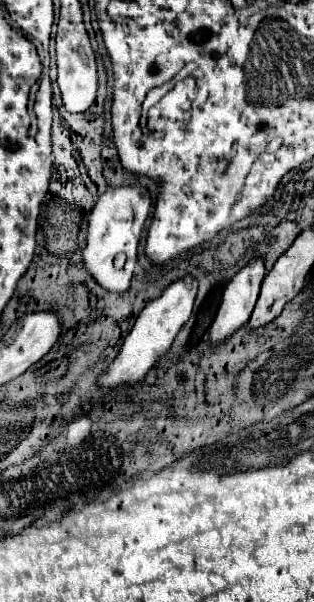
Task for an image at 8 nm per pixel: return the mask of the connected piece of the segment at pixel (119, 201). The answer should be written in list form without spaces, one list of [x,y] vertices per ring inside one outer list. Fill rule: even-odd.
[[[121,186],[121,188],[111,188],[107,190],[103,196],[99,196],[99,200],[95,202],[95,206],[89,212],[89,228],[87,228],[87,240],[85,240],[85,248],[81,254],[81,262],[85,266],[85,270],[89,272],[89,276],[93,276],[93,280],[103,286],[109,292],[125,292],[129,288],[131,276],[133,276],[133,268],[137,264],[137,248],[139,248],[139,238],[141,238],[141,230],[143,224],[149,216],[149,208],[151,208],[151,198],[147,192],[139,192],[137,186]],[[125,252],[127,262],[121,270],[117,270],[113,266],[113,258]]]

